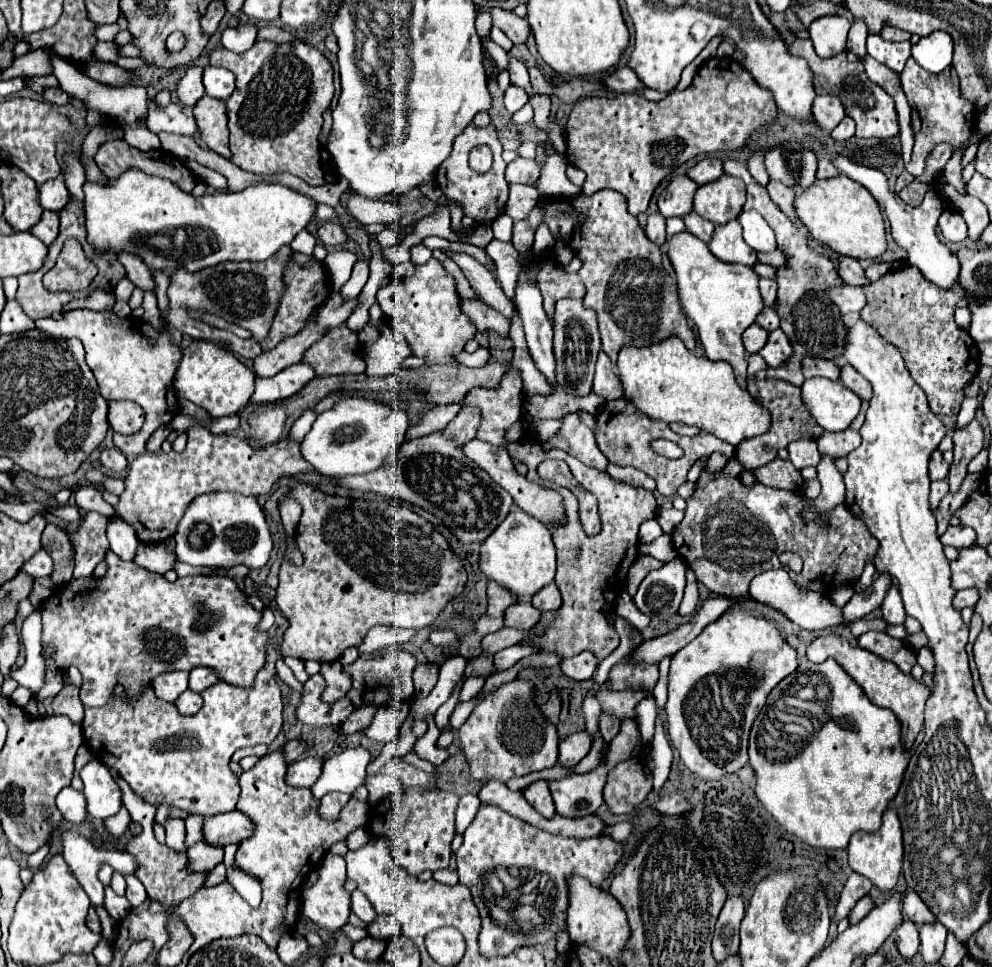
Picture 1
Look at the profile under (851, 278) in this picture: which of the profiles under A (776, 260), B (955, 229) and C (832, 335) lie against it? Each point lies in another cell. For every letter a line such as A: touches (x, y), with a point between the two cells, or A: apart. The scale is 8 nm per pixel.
A: apart
B: apart
C: touches (840, 276)

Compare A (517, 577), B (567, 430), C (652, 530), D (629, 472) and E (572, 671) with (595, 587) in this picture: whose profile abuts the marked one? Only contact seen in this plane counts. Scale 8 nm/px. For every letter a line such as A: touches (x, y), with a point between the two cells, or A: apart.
A: touches (555, 554)
B: touches (573, 456)
C: touches (640, 526)
D: touches (627, 482)
E: touches (583, 651)

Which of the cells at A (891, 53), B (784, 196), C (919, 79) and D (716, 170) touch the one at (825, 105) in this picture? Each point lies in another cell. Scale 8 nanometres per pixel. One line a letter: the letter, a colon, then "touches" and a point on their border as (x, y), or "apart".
A: apart
B: apart
C: apart
D: apart

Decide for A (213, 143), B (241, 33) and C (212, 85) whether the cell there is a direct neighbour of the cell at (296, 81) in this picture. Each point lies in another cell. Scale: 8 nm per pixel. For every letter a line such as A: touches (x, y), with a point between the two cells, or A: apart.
A: touches (228, 130)
B: touches (235, 51)
C: touches (232, 73)

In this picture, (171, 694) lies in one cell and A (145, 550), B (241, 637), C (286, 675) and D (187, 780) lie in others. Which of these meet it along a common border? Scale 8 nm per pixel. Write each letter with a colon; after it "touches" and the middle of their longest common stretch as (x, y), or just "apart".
A: apart
B: touches (175, 670)
C: apart
D: touches (160, 697)

